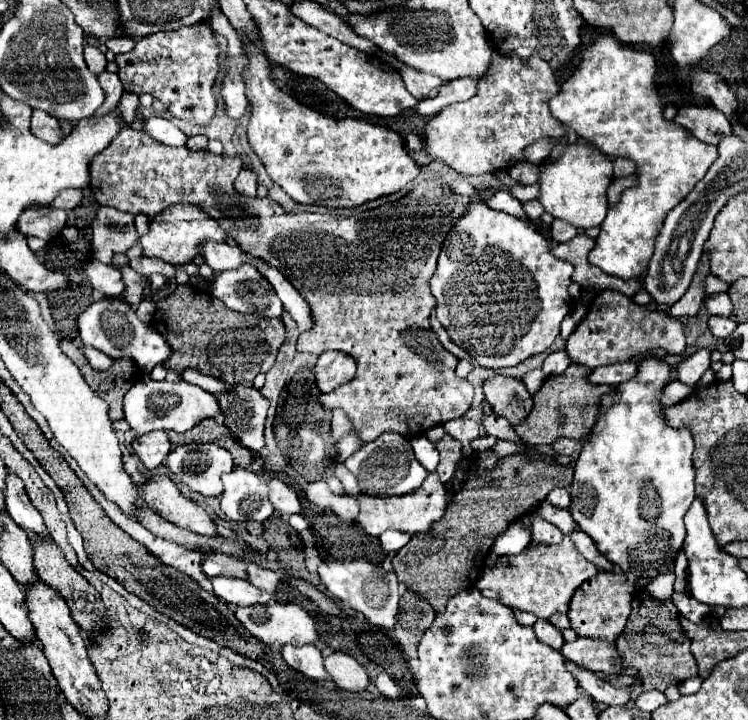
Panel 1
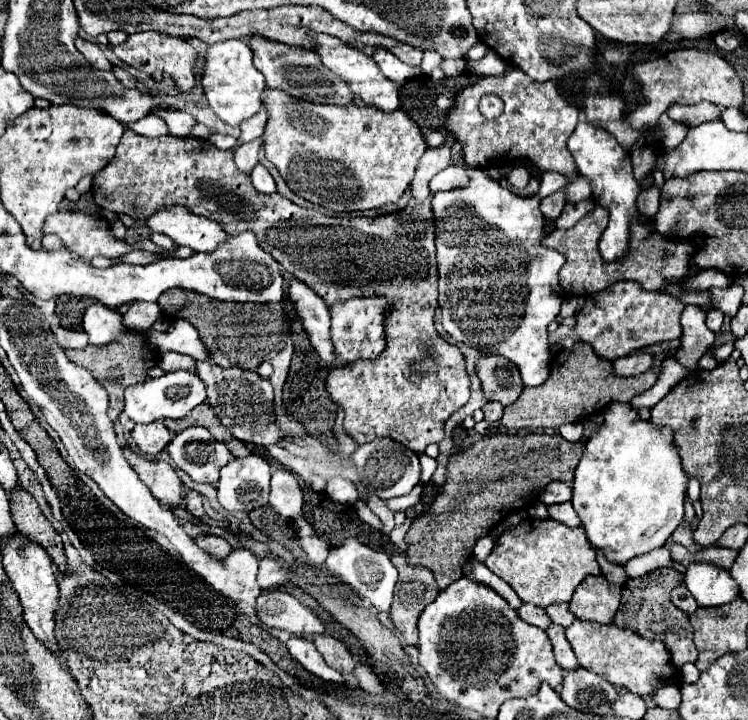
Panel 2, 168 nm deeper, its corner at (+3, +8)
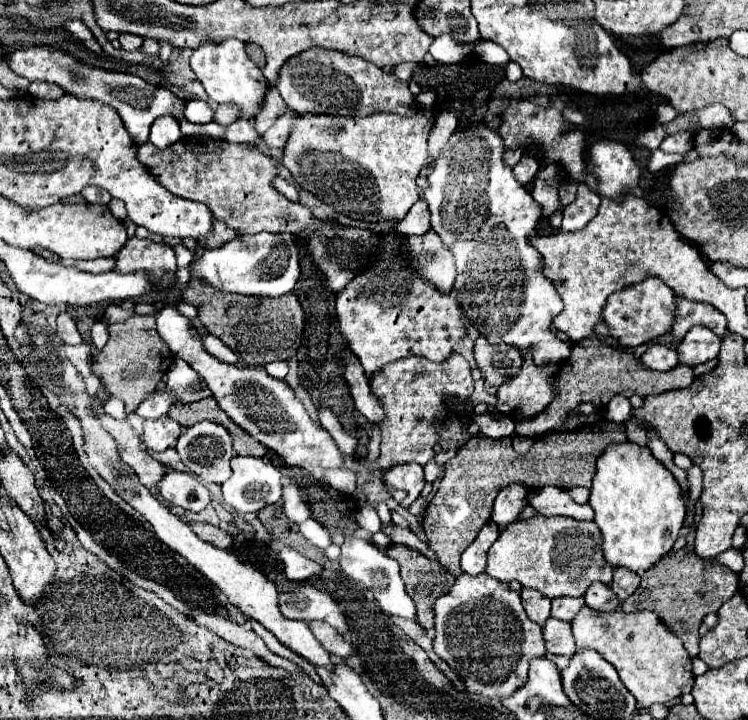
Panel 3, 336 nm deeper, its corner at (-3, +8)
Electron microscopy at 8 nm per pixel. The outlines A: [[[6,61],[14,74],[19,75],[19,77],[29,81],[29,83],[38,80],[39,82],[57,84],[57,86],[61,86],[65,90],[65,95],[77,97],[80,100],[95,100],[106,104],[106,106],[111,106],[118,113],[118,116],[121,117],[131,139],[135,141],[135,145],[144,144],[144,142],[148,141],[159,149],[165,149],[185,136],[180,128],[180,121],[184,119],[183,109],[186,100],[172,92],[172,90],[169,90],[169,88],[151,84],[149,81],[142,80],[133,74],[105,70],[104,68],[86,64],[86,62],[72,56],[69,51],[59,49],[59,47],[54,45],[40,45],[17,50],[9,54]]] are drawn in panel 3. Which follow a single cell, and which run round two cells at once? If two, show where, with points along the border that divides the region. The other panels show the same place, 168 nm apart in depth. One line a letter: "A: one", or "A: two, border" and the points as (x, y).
A: two, border (179, 121), (172, 115), (158, 117), (149, 127), (148, 140)

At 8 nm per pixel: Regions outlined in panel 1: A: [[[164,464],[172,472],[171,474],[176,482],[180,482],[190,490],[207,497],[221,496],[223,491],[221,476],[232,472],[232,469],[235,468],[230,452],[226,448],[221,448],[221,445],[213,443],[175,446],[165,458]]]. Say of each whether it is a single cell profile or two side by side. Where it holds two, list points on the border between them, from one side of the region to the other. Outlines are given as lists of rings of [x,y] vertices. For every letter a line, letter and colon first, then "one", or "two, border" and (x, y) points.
A: one

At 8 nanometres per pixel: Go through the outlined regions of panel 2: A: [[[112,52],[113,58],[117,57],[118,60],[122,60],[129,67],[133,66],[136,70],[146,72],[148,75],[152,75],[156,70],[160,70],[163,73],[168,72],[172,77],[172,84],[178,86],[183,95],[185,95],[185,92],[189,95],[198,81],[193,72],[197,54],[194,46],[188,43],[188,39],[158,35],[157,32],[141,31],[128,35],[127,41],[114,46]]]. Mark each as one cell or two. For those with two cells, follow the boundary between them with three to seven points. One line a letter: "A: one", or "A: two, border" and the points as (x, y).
A: one

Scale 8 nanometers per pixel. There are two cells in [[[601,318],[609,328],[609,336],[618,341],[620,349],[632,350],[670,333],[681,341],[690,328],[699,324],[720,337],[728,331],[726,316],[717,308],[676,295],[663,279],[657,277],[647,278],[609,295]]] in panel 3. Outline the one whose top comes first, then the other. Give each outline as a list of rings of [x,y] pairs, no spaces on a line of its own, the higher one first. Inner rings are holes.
[[[650,277],[636,284],[631,284],[618,292],[609,295],[605,307],[601,311],[602,322],[609,328],[609,336],[618,341],[620,349],[634,349],[642,344],[647,344],[665,334],[670,334],[676,319],[676,294],[667,286],[663,279]]]
[[[676,295],[676,319],[674,320],[673,329],[670,332],[678,341],[681,341],[685,333],[693,326],[702,324],[712,330],[717,336],[726,335],[727,319],[726,316],[709,304],[686,300]]]

